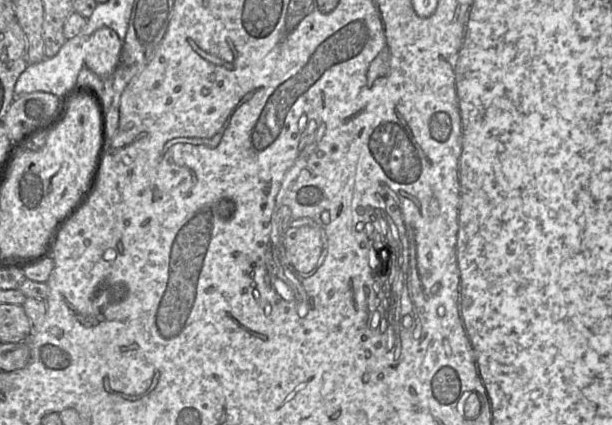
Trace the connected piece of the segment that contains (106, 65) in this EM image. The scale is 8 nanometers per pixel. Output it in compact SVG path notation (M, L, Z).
M97 29L85 43L84 66L99 77L111 75L119 64L122 43L113 29Z

